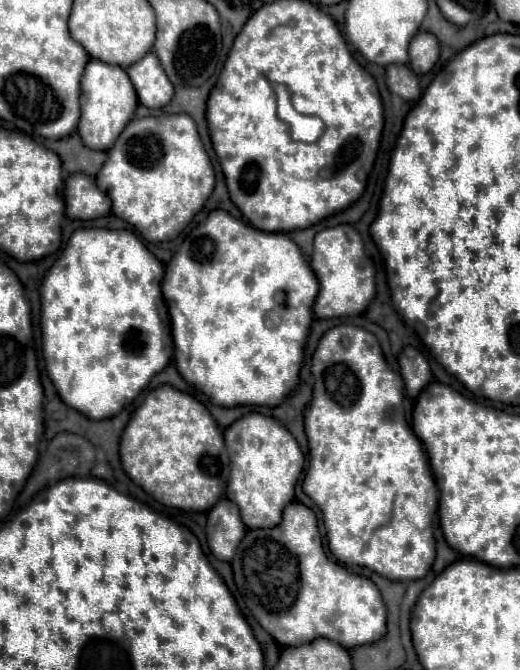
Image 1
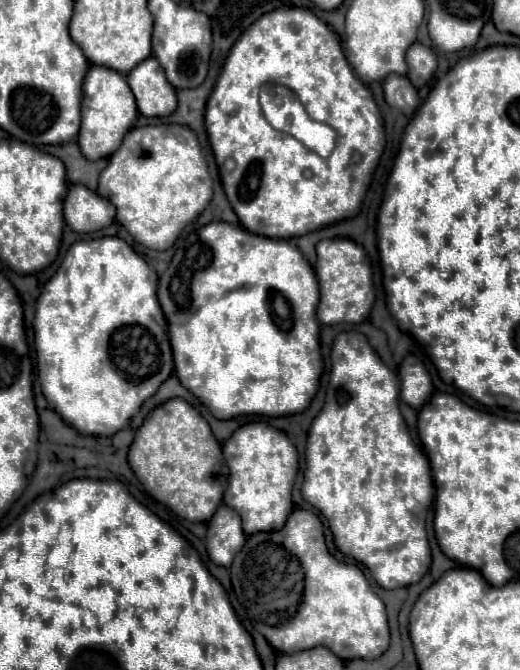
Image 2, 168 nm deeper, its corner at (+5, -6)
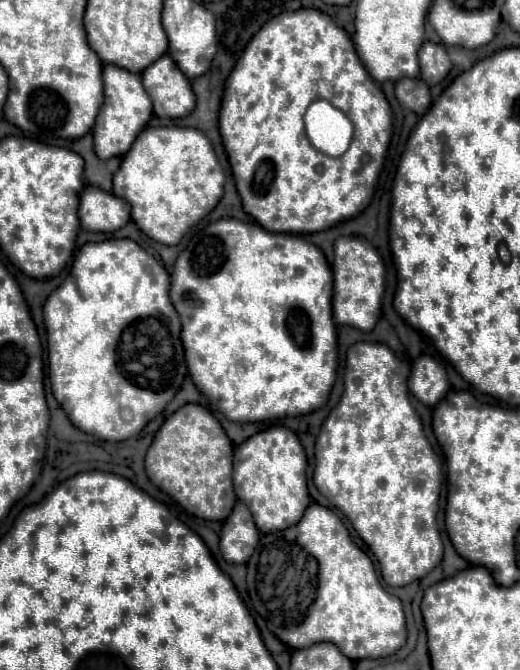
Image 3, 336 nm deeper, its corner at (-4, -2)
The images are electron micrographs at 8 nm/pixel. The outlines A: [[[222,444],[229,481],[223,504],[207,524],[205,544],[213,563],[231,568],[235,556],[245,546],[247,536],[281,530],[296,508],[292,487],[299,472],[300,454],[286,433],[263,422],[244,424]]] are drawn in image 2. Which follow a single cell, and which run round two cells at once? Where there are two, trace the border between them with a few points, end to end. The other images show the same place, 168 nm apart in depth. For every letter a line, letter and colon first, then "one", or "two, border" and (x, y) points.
A: two, border (223, 504), (227, 504), (237, 513), (241, 521), (242, 530), (247, 535)

